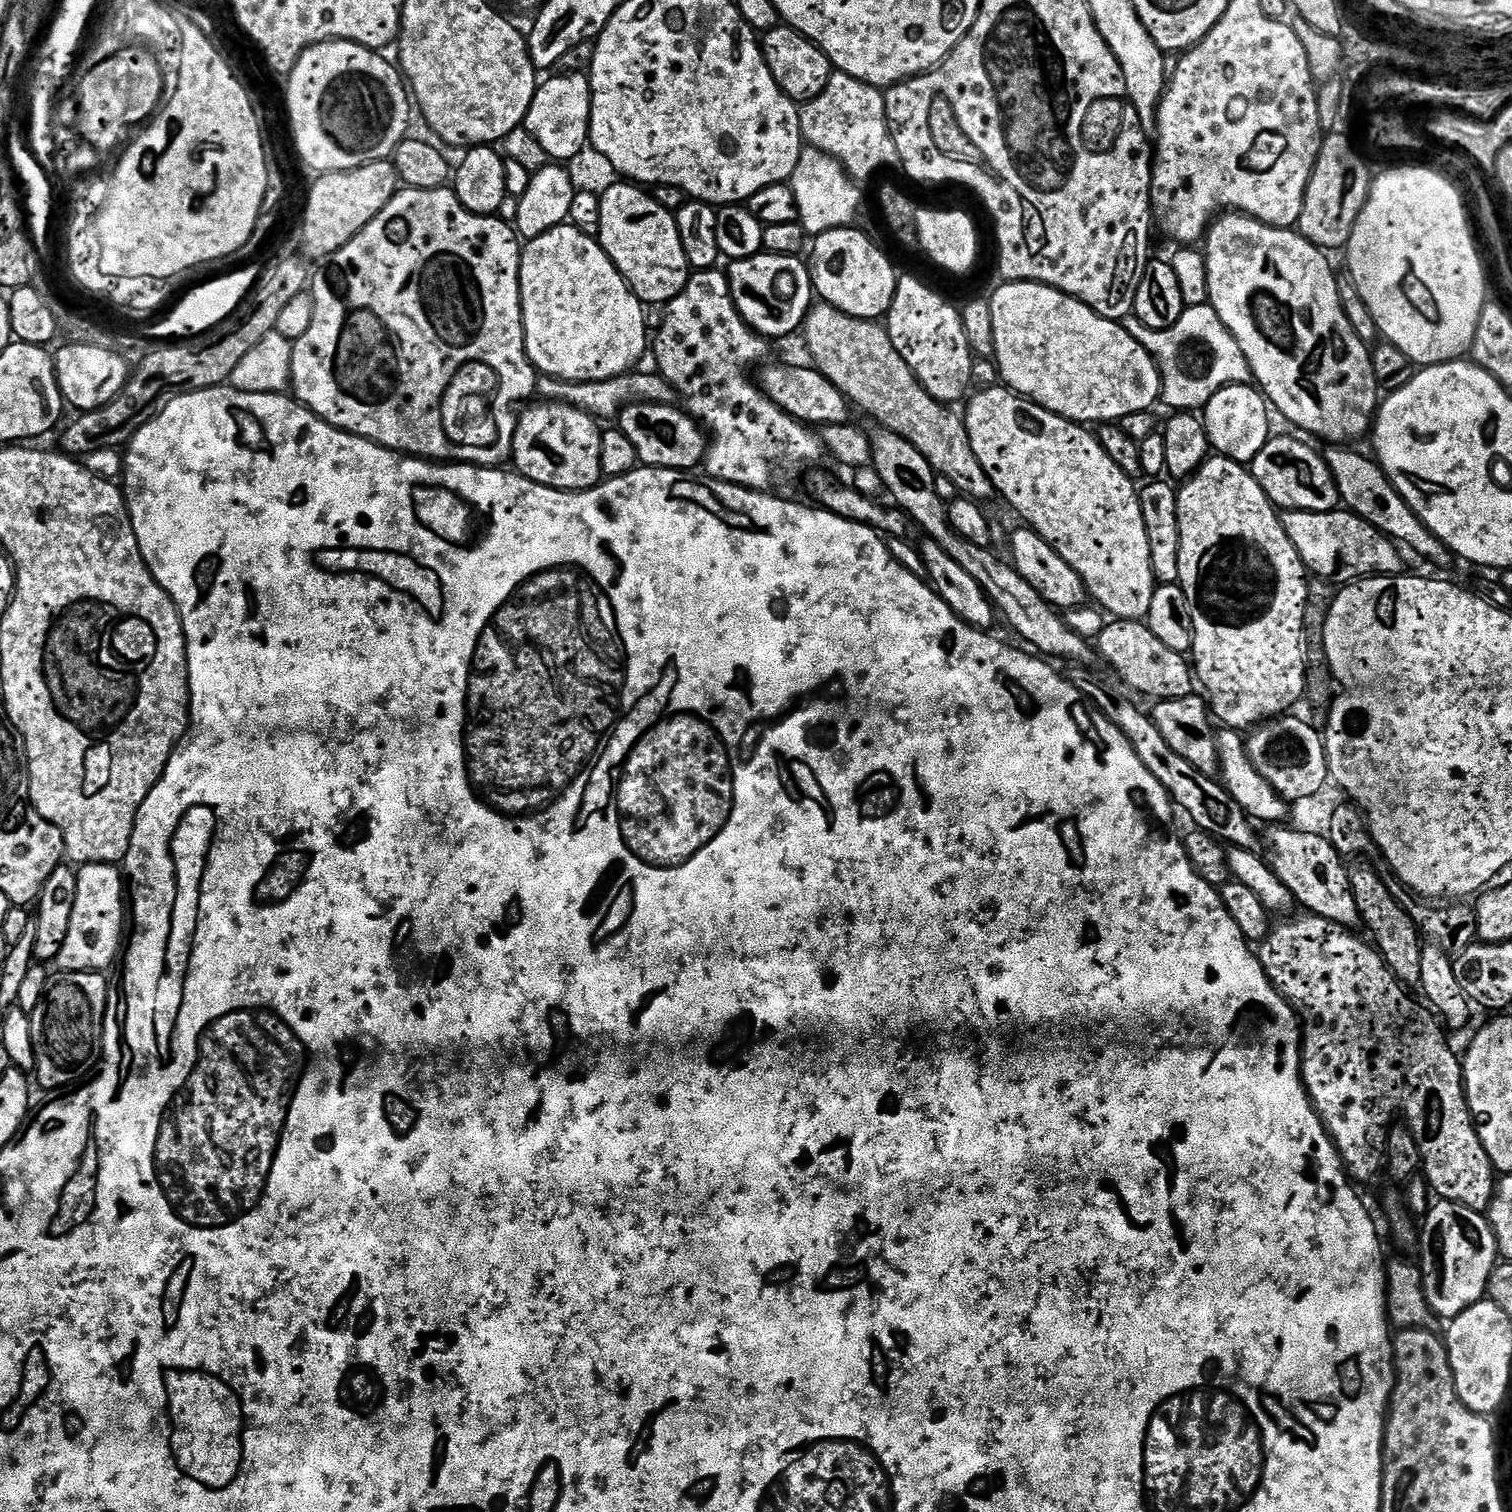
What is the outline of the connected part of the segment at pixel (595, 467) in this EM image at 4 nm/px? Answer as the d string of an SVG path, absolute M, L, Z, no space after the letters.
M536 402L525 407L520 420L515 421L516 433L512 436L512 451L510 460L514 463L515 471L521 476L530 478L542 486L561 488L564 492L585 492L594 488L602 480L602 431L601 425L573 404L558 404L555 402Z

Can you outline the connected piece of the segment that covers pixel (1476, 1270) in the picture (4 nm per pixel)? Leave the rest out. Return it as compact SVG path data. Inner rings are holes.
M1437 1199L1422 1224L1424 1232L1422 1228L1418 1236L1418 1263L1424 1273L1426 1298L1433 1317L1441 1316L1441 1321L1447 1322L1488 1296L1488 1284L1500 1251L1487 1215L1461 1204Z

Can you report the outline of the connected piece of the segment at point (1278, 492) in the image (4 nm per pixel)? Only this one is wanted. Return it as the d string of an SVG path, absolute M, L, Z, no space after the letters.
M1273 435L1252 459L1250 471L1258 486L1262 486L1262 490L1277 509L1289 512L1335 512L1341 503L1340 491L1336 488L1332 472L1328 469L1323 455L1292 436Z

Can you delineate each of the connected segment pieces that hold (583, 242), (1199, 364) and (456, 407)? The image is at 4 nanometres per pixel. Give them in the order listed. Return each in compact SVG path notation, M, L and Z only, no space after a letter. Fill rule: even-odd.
M565 222L542 234L538 238L527 241L523 245L520 254L520 301L522 302L522 318L524 319L524 349L535 366L537 373L552 376L556 380L569 380L575 384L582 382L602 382L612 380L616 376L622 376L625 372L631 372L637 367L636 364L644 356L644 351L650 348L650 328L648 332L648 320L644 317L645 305L632 293L632 287L622 278L622 274L614 266L604 248L600 245L599 239L594 236L582 234L582 230L572 227L571 223Z
M1209 303L1185 307L1178 322L1167 330L1155 332L1134 314L1123 321L1123 325L1154 358L1160 371L1160 395L1163 403L1168 403L1172 410L1200 410L1214 394L1218 394L1218 390L1231 384L1253 383L1246 354L1242 354L1234 334L1226 330L1222 318L1218 318Z
M475 360L462 366L443 396L442 422L447 437L460 448L492 448L500 436L500 420L493 410L493 398L499 395L500 376L490 365Z

